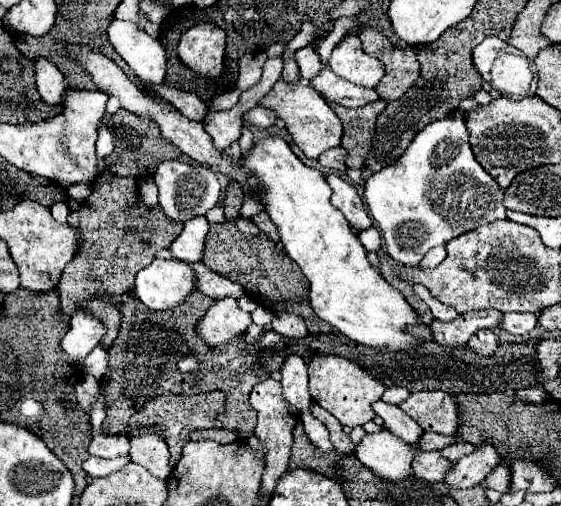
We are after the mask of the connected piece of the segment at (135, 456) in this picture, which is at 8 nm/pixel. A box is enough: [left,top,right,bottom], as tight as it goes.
[129,433,171,479]

